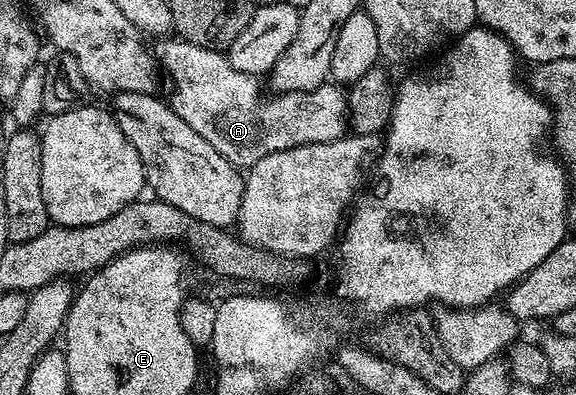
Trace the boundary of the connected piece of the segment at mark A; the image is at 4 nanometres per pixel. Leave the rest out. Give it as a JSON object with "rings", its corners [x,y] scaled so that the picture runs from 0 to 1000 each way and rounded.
{"rings":[[[318,101],[307,109],[292,137],[292,177],[306,195],[306,251],[297,251],[295,266],[316,304],[323,304],[323,314],[330,314],[330,324],[337,324],[337,334],[344,334],[344,344],[351,344],[351,354],[372,365],[372,375],[378,375],[378,385],[385,385],[385,395],[410,423],[438,423],[458,395],[512,370],[585,357],[606,327],[604,253],[589,215],[564,213],[550,228],[493,233],[474,258],[458,258],[451,268],[446,200],[439,190],[408,177],[384,129],[359,127]]]}

